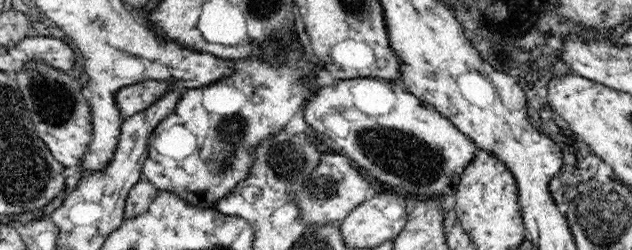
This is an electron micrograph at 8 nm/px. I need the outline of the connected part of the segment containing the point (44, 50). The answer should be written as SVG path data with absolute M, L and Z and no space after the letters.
M38 36L36 38L24 38L17 43L16 48L18 50L24 50L24 54L29 57L29 59L37 59L40 57L41 60L46 61L53 68L61 69L62 71L69 72L74 66L74 49L67 45L64 40L59 40L58 38L52 38L50 36Z

